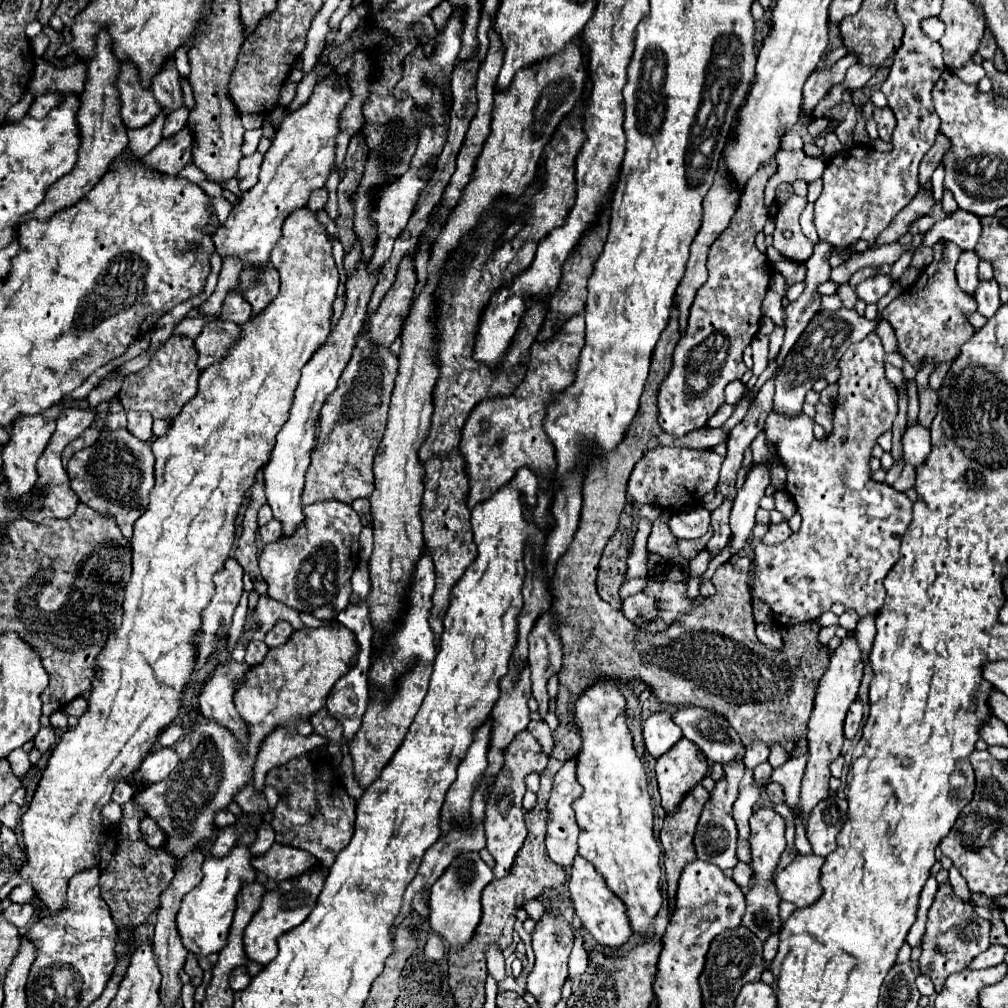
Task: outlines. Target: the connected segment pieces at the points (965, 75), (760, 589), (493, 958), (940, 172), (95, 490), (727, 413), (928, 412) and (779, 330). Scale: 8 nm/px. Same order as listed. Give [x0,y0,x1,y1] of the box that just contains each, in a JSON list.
[[952,62,986,84],[752,332,912,626],[486,946,506,982],[932,164,945,202],[68,430,154,538],[707,403,735,428],[918,388,936,428],[768,326,784,362]]

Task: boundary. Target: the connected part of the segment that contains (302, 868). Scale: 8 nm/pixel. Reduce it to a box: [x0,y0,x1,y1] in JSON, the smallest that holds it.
[252,842,318,882]

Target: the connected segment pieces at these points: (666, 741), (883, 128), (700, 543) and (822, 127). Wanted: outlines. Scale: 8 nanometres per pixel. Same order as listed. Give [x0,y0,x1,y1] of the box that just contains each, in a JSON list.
[[642,712,682,758],[874,106,896,142],[678,525,713,561],[808,116,830,138]]

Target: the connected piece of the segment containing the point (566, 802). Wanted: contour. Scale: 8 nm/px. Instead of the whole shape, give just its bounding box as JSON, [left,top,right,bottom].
[546,756,582,866]

